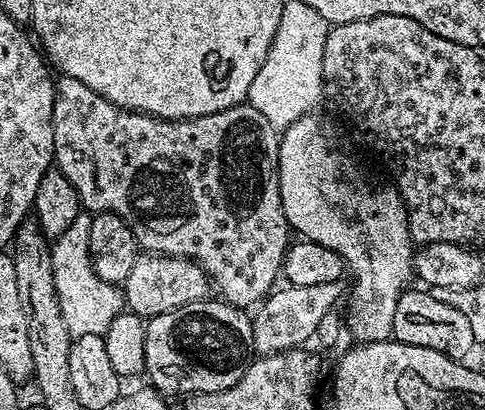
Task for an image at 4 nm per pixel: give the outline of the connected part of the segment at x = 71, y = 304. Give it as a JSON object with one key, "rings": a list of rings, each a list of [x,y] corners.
{"rings":[[[79,213],[76,221],[72,221],[72,225],[53,240],[50,253],[58,300],[64,313],[64,321],[74,337],[105,336],[112,321],[124,311],[123,292],[115,284],[104,281],[94,271],[90,260],[90,220],[89,214]]]}

